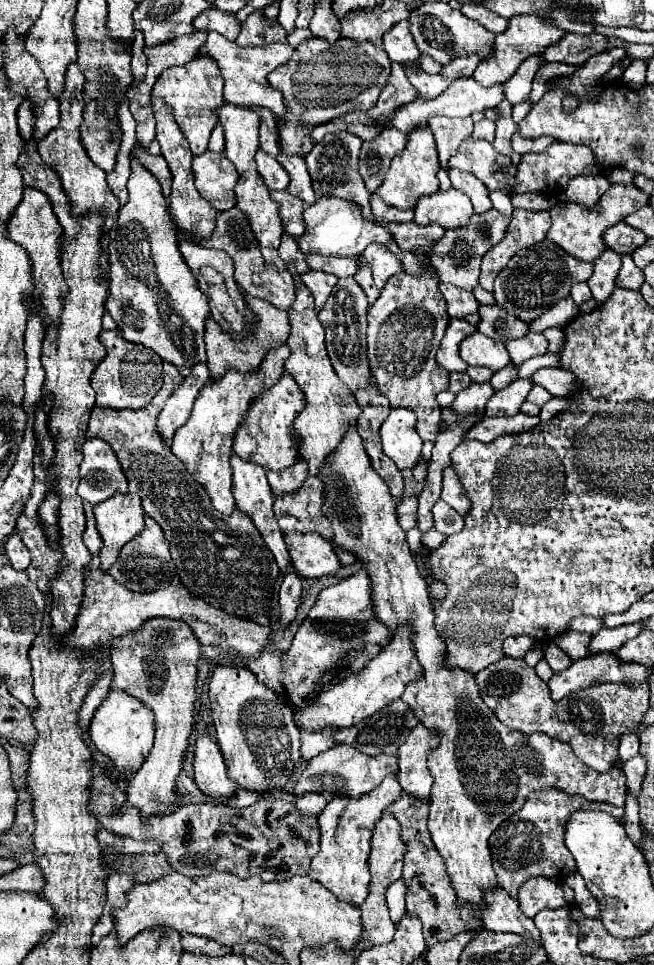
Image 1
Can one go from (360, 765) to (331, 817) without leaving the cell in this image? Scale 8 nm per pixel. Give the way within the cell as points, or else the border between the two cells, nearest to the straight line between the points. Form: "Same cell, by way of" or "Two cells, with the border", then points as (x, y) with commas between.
Two cells, with the border (328, 800), (335, 799), (338, 796), (363, 796), (365, 793), (371, 792), (377, 785), (380, 785), (388, 774), (394, 773), (397, 775)

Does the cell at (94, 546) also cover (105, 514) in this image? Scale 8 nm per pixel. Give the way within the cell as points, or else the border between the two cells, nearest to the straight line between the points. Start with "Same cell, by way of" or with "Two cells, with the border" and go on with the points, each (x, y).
Two cells, with the border (93, 507), (96, 526), (103, 540), (103, 546), (100, 550), (99, 555)

